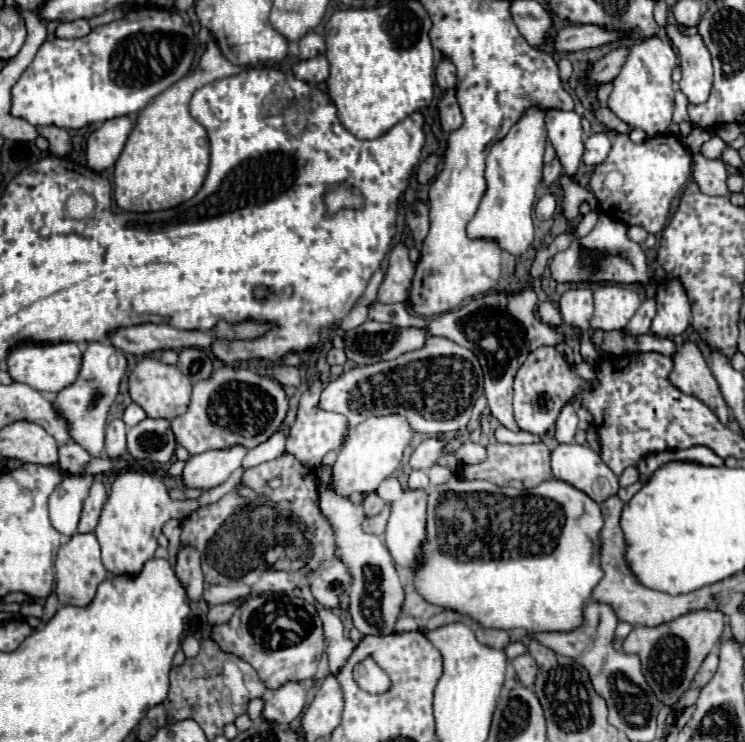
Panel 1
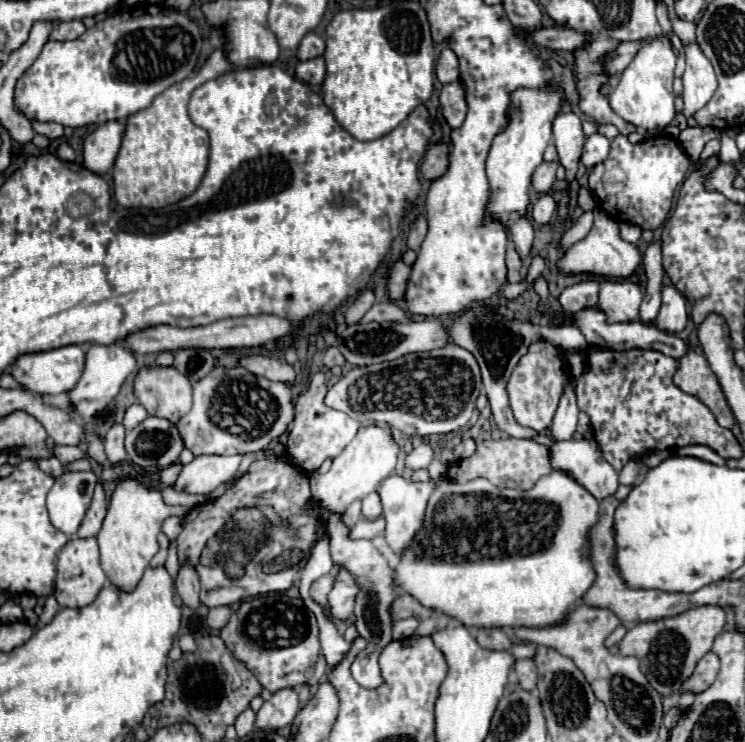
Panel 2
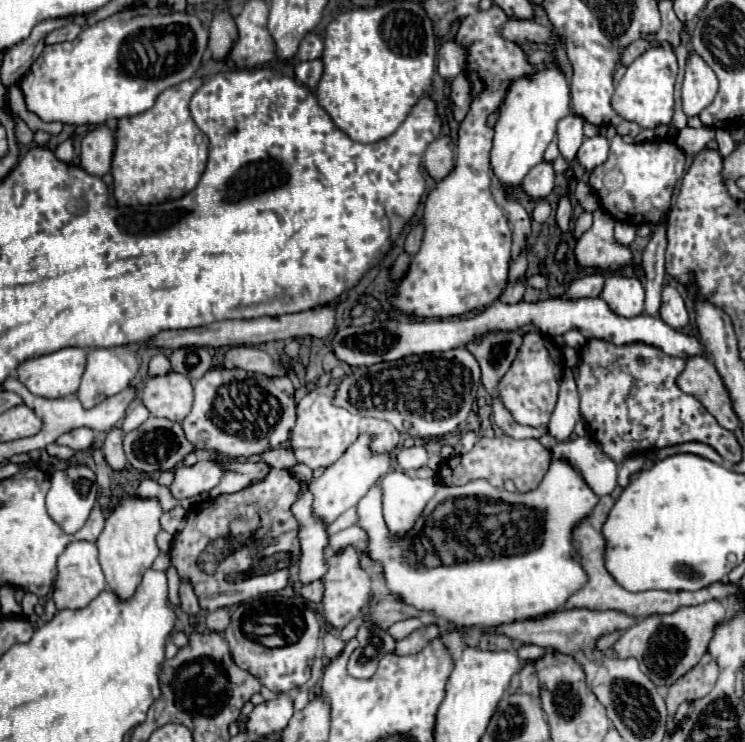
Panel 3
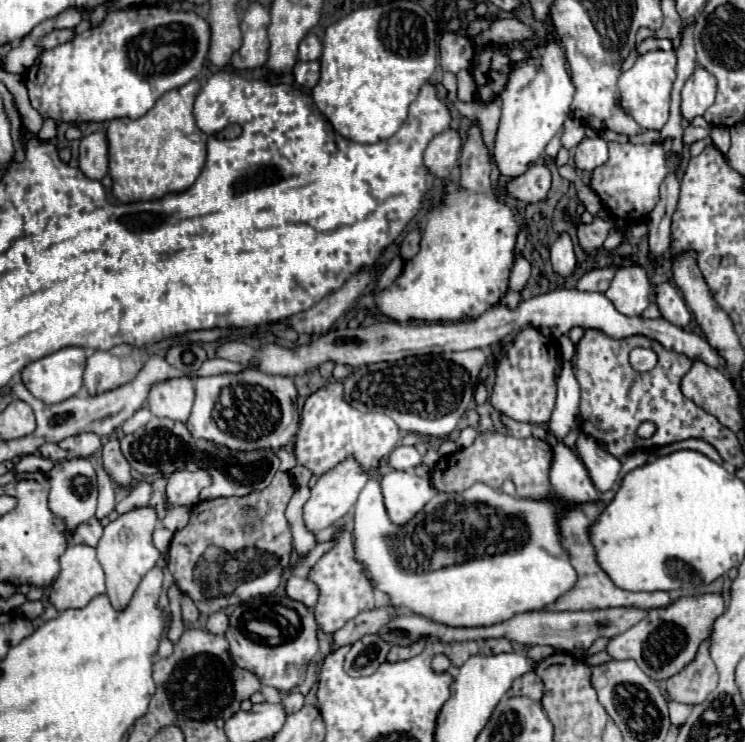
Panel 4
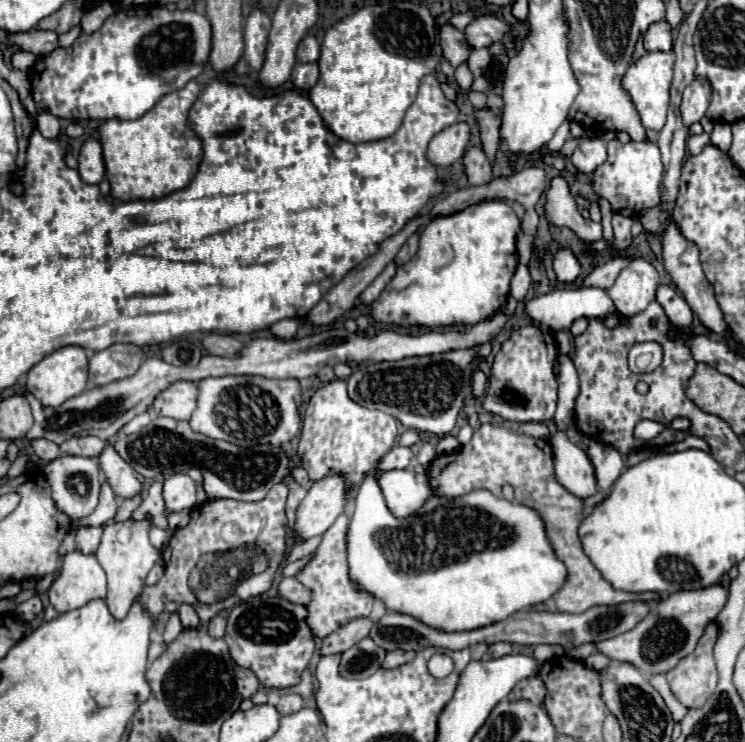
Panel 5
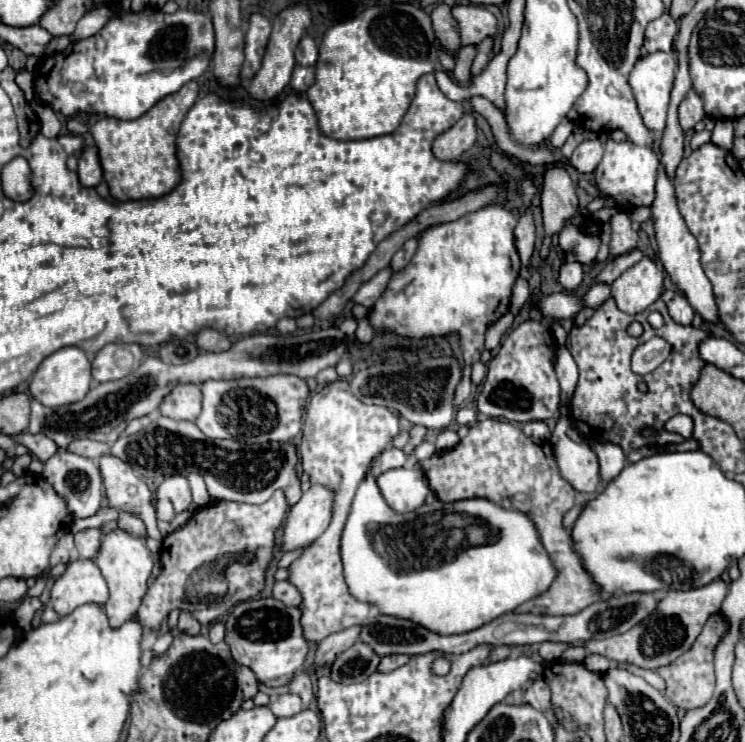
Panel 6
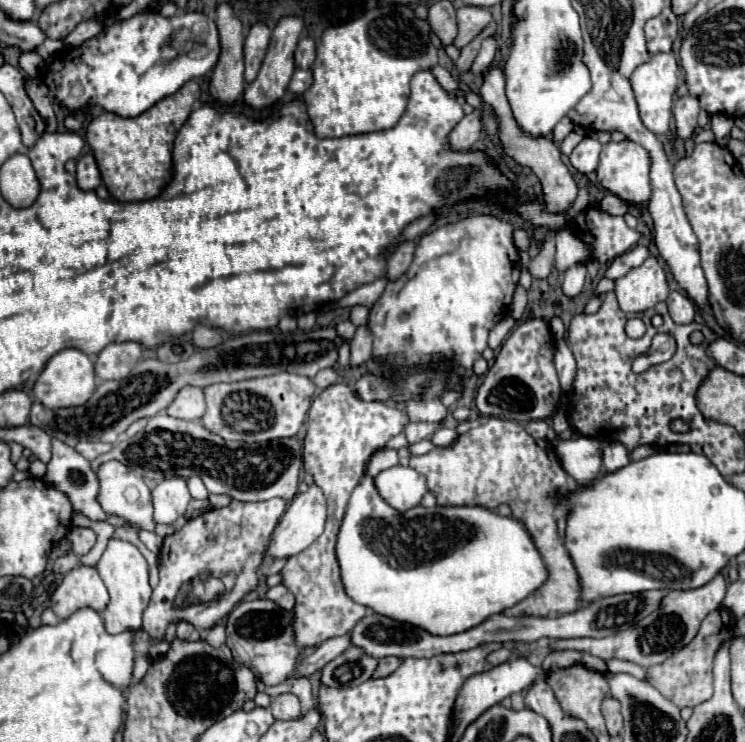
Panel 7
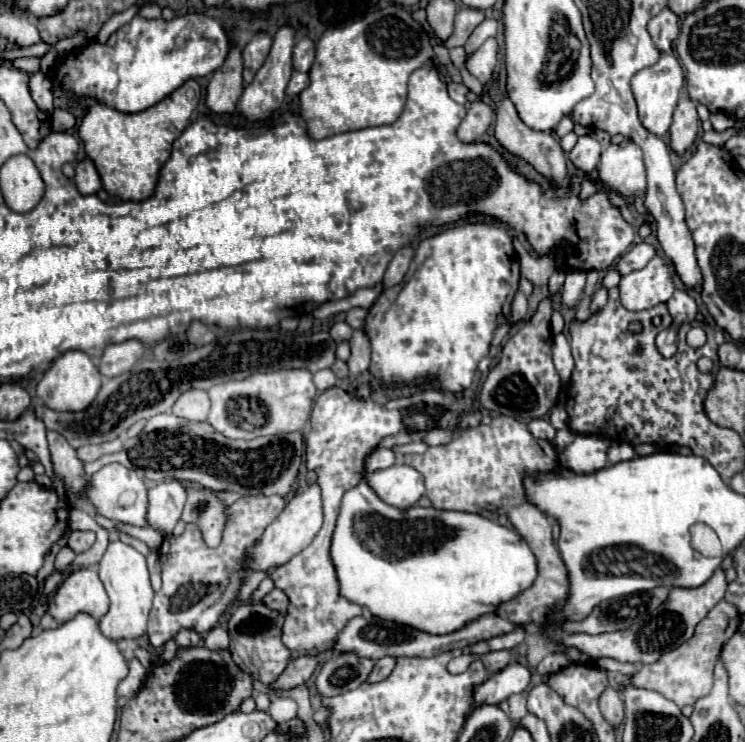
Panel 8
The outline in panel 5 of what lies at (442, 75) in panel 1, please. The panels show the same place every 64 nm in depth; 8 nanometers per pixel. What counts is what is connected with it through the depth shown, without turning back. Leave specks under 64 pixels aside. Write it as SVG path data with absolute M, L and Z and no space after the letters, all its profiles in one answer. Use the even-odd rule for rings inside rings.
M450 24L440 28L440 46L442 46L442 54L444 58L458 68L460 64L464 64L472 52L472 48L468 48L468 44L464 44L464 32L452 28Z

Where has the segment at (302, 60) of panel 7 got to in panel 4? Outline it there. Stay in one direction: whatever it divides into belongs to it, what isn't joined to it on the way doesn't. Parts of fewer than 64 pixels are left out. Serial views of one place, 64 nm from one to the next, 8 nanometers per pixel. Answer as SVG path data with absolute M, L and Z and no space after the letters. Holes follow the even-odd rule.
M308 34L302 42L300 42L300 52L298 52L298 60L318 60L322 54L322 42L318 40L316 34Z

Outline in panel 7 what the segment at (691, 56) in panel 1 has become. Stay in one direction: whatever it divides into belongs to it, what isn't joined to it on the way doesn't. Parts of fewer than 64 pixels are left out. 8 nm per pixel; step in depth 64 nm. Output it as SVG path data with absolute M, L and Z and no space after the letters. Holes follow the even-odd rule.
M682 96L674 104L674 118L676 118L676 136L686 140L694 134L696 120L700 114L700 102L694 96Z

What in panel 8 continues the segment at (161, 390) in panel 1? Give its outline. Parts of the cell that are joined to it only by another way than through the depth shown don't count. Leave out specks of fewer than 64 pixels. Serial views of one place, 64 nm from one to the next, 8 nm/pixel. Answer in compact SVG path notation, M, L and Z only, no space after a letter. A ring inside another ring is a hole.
M190 388L188 392L184 392L184 396L180 396L172 406L172 414L186 420L206 420L208 410L210 410L208 394L196 388Z

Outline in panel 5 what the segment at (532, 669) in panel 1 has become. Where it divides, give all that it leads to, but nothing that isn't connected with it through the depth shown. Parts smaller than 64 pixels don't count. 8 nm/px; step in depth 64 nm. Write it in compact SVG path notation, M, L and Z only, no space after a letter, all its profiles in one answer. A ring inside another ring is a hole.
M532 676L526 680L526 688L522 688L522 698L534 702L534 704L542 704L544 696L546 696L546 686L538 676Z

